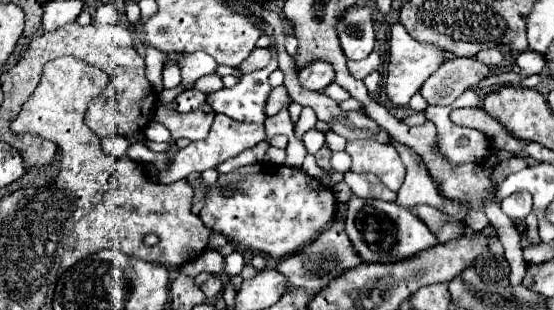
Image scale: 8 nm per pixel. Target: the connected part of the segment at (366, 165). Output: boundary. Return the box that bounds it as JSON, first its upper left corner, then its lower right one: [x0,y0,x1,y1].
[347,139,405,191]

